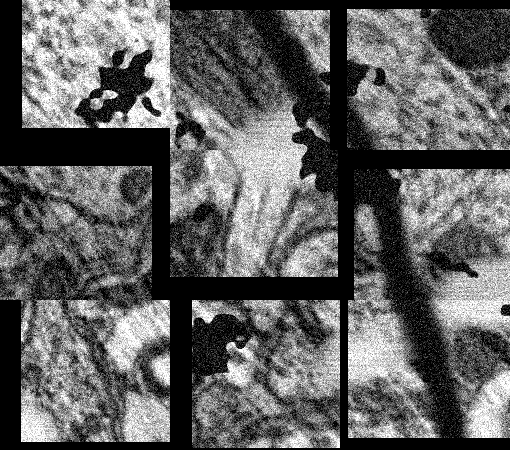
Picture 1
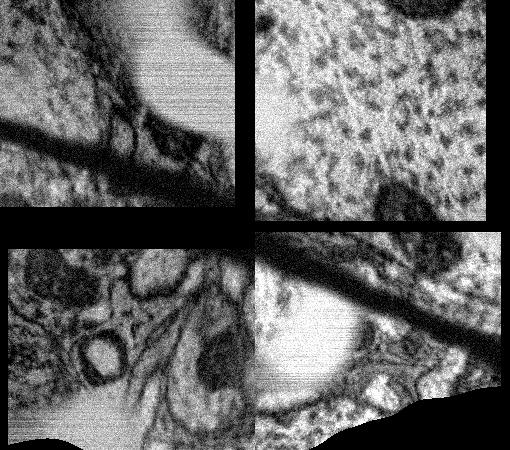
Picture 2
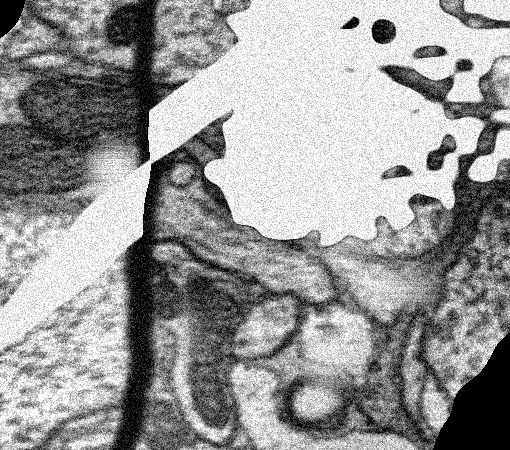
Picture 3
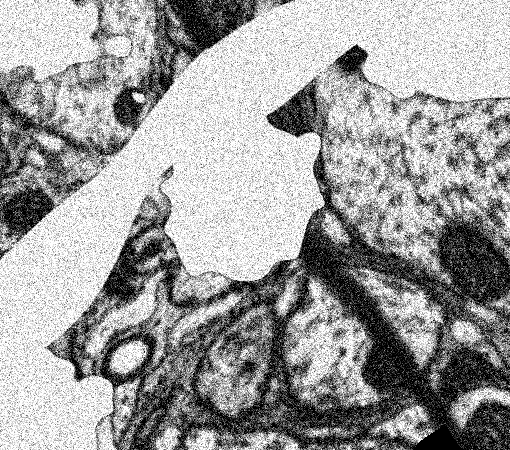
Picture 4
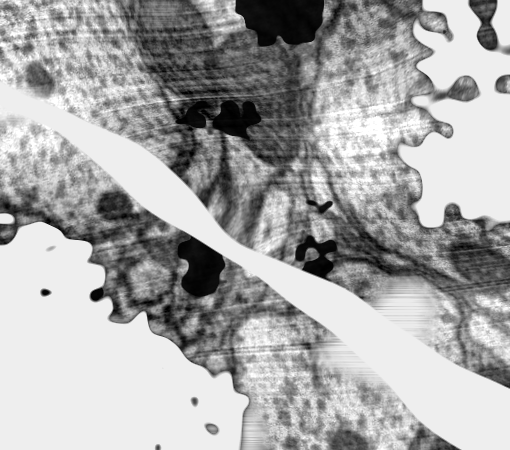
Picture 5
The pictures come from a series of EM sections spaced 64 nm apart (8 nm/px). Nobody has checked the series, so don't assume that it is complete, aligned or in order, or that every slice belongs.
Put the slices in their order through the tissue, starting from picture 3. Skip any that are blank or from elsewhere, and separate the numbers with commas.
3, 1, 4, 2, 5

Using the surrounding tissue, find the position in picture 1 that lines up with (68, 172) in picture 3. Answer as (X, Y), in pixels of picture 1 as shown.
(204, 71)

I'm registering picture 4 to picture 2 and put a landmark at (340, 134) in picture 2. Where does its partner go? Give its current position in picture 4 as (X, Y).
(405, 183)

